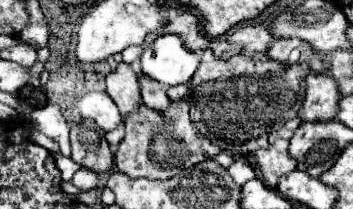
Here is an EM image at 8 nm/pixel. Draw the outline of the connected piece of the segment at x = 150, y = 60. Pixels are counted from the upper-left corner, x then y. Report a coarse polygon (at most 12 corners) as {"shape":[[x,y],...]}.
{"shape":[[164,35],[144,49],[140,71],[164,87],[188,83],[200,55]]}

